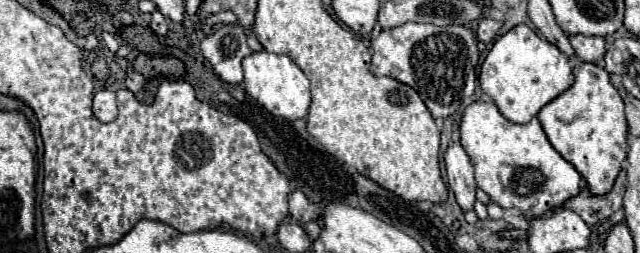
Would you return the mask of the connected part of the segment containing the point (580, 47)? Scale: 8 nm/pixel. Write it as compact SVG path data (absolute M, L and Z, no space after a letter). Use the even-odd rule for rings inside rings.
M572 35L570 43L576 51L576 55L582 61L602 63L606 53L606 39L604 37L586 37L586 35Z

